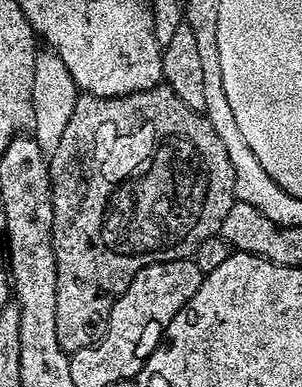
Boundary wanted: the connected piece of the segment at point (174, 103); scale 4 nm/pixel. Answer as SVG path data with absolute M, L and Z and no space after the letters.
M162 82L153 88L148 88L142 92L132 92L126 96L91 96L88 94L78 95L75 102L75 110L71 110L71 119L67 121L67 127L63 129L63 138L59 138L59 146L55 146L55 150L48 157L49 162L49 185L51 186L51 198L53 199L53 249L55 250L55 270L57 271L57 289L55 290L55 334L59 334L59 346L65 352L70 354L83 350L87 346L91 346L104 333L105 325L109 322L109 315L115 306L115 302L127 290L127 286L131 286L131 282L135 278L135 274L139 274L139 270L143 270L149 264L158 264L159 262L167 262L168 260L188 260L199 250L201 243L206 238L218 235L223 226L223 218L227 218L227 210L231 210L231 206L235 202L233 195L233 171L231 170L231 158L227 158L227 150L223 150L223 142L219 138L219 134L215 134L213 129L214 121L208 120L207 117L201 116L200 111L189 108L173 91L169 89L168 84Z

